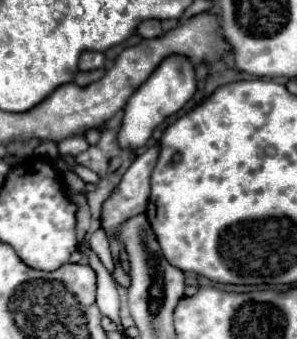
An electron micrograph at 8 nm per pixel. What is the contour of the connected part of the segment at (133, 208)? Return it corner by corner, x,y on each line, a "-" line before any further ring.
153,145
143,155
139,155
123,175
117,191
105,201
101,225
105,225
107,235
119,237
119,225
125,219
145,213
151,191
149,179
157,163
157,157
159,157
159,145

